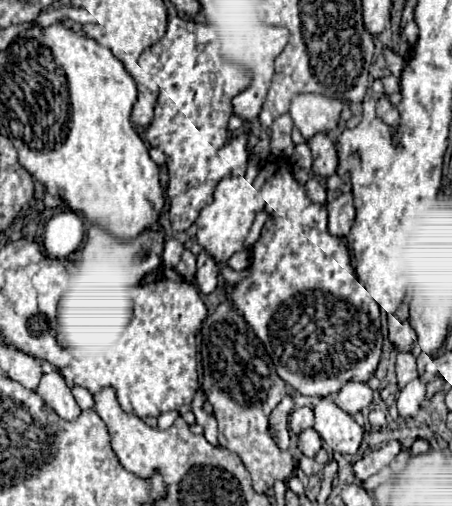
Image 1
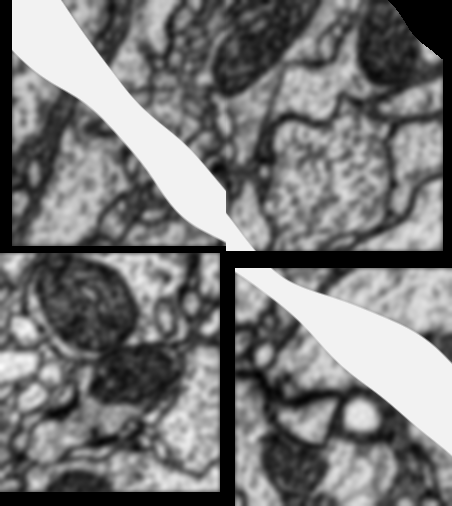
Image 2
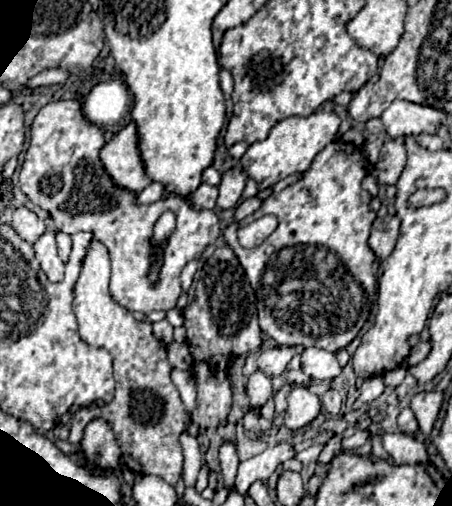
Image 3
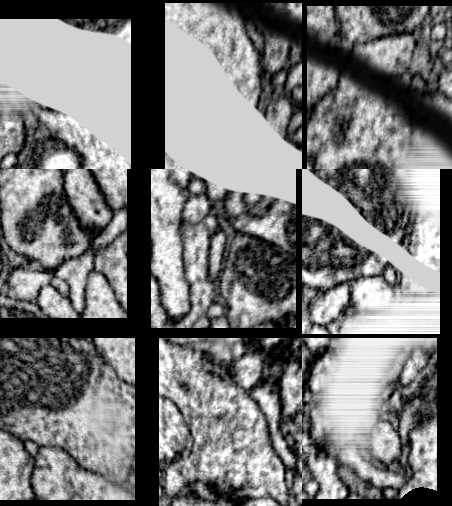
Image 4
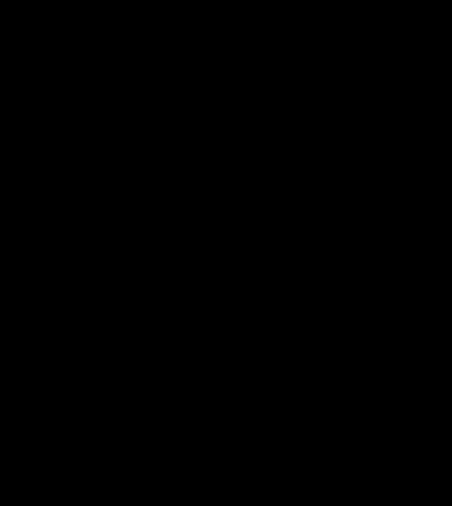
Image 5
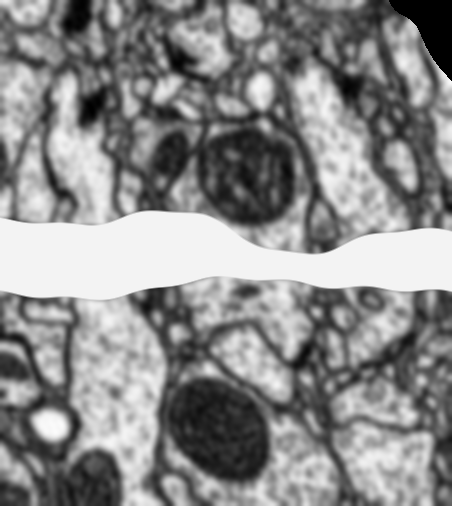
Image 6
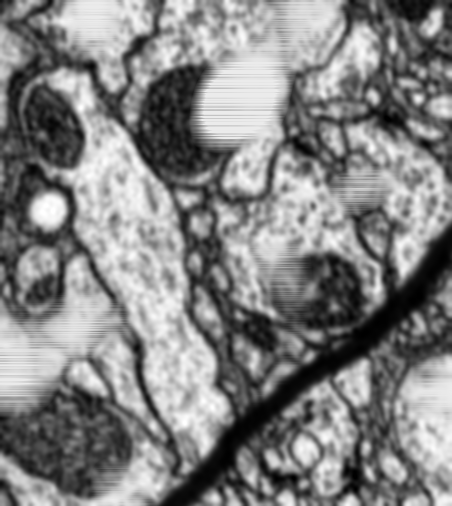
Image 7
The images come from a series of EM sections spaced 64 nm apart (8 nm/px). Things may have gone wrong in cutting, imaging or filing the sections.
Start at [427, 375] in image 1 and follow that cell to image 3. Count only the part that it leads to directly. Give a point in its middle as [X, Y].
[416, 355]

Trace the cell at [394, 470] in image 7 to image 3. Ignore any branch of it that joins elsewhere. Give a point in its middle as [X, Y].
[289, 490]

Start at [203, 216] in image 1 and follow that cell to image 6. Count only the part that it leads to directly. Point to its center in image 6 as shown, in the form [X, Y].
[241, 349]

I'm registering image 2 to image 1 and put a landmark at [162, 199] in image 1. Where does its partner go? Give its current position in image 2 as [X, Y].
[333, 289]

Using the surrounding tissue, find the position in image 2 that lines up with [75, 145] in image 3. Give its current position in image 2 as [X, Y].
[346, 465]

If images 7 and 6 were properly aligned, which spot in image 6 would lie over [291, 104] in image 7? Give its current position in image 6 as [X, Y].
[315, 403]

